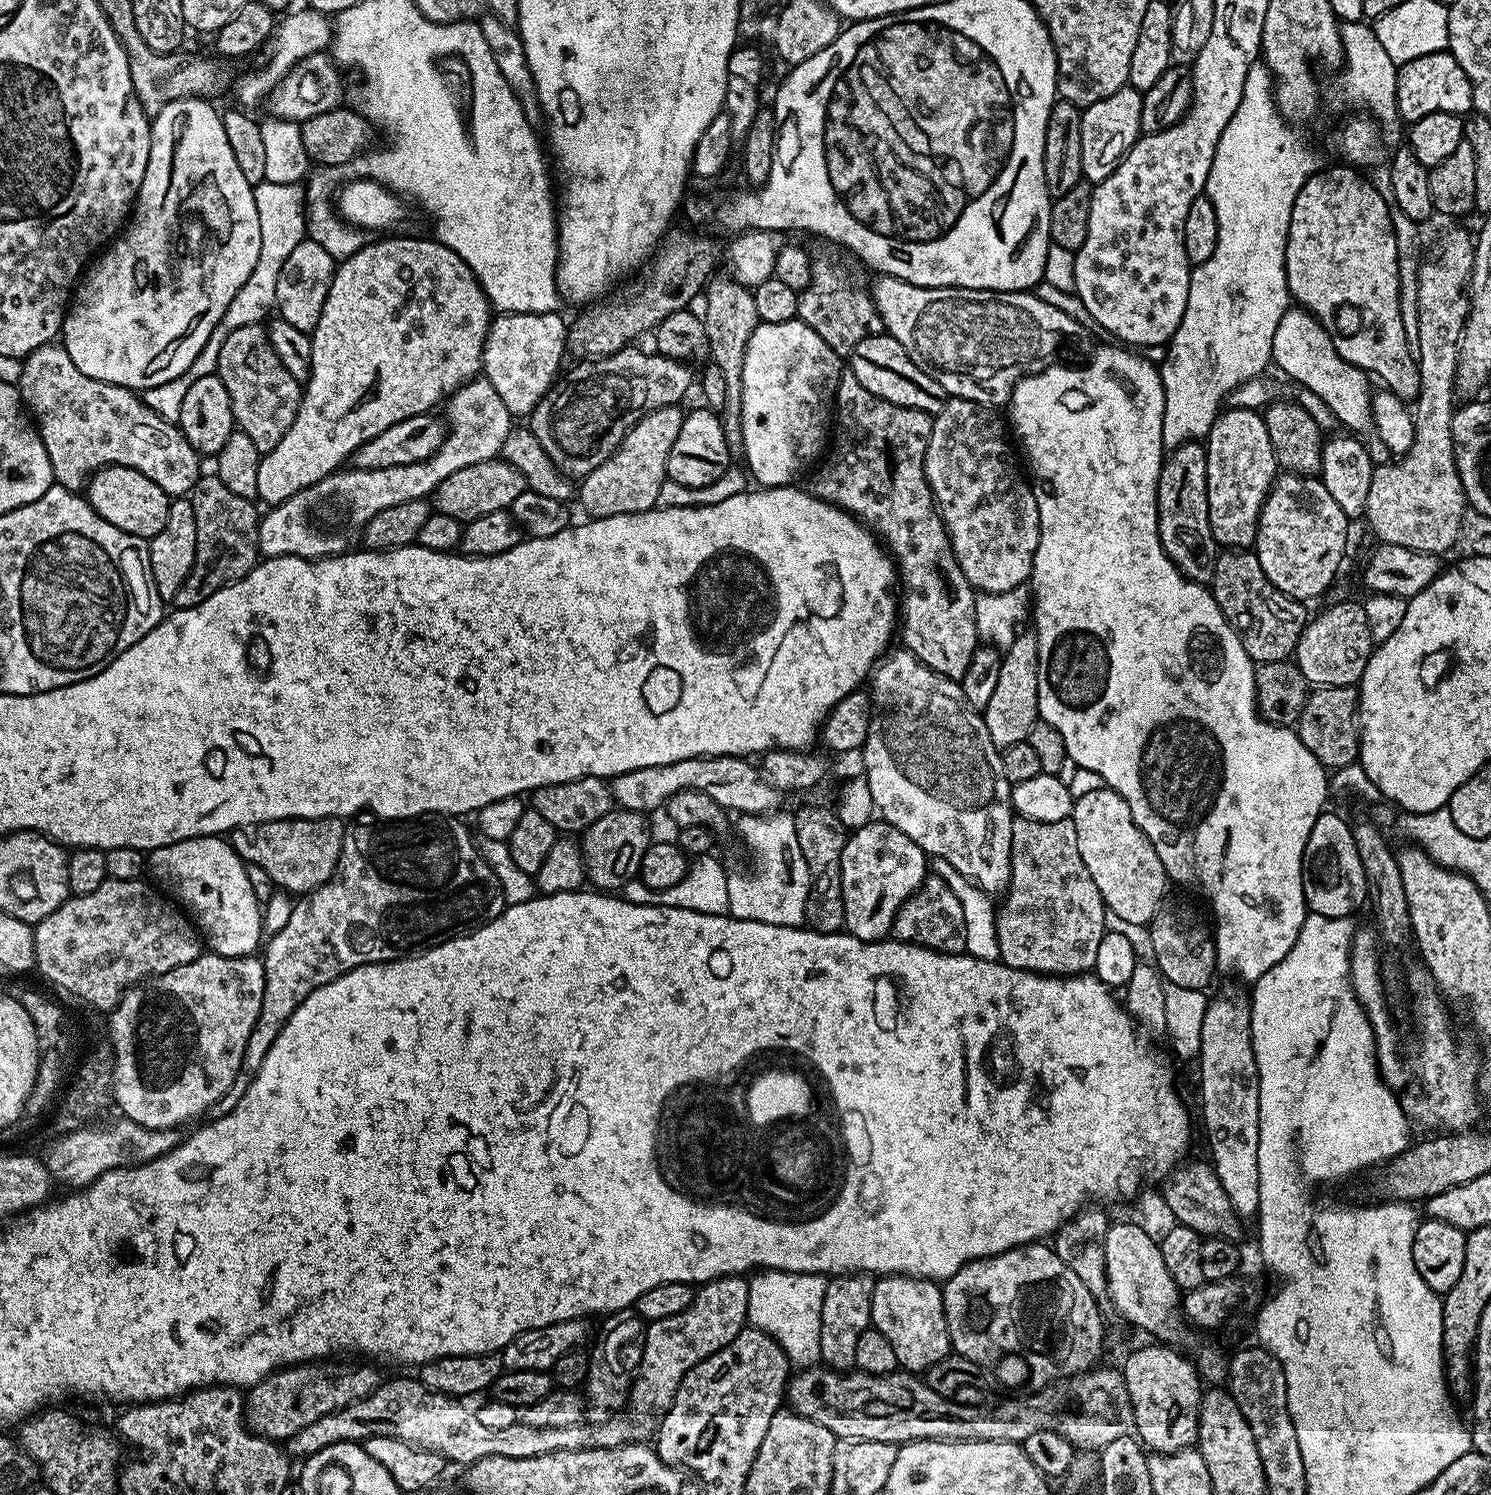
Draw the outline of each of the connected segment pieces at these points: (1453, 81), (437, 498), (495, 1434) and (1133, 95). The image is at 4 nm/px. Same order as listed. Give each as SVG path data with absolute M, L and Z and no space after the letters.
M1445 50L1424 54L1399 65L1396 74L1396 105L1400 119L1404 122L1426 118L1426 114L1435 112L1468 114L1473 111L1472 83L1470 78L1466 78L1466 70L1458 66L1451 52Z
M502 458L483 460L456 470L449 478L444 478L433 492L432 505L435 511L448 514L465 524L485 514L509 509L514 500L527 491L527 488L522 474Z
M419 1378L412 1380L388 1380L385 1379L379 1388L376 1388L369 1396L348 1404L342 1410L326 1414L326 1418L318 1418L318 1422L310 1422L306 1430L298 1430L298 1434L291 1436L286 1441L286 1451L289 1457L307 1458L313 1456L318 1450L322 1450L331 1444L338 1442L362 1442L366 1438L398 1438L398 1442L413 1444L415 1448L437 1452L444 1457L445 1461L461 1466L467 1466L478 1462L482 1458L538 1458L542 1454L554 1454L555 1452L569 1452L570 1450L602 1450L603 1448L621 1448L623 1444L635 1444L649 1439L648 1432L635 1420L637 1417L631 1411L625 1410L606 1418L606 1422L597 1424L575 1424L574 1426L526 1426L517 1422L514 1426L505 1426L497 1430L487 1427L478 1422L475 1411L467 1408L463 1399L438 1394L426 1386L422 1386Z
M1126 86L1102 102L1094 102L1081 111L1082 118L1082 177L1095 186L1102 183L1120 164L1120 159L1136 145L1142 133L1142 94Z

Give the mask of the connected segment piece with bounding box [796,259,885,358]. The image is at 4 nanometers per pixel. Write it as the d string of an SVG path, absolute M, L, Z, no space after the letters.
M817 259L813 263L812 281L810 286L806 286L806 290L798 295L796 315L803 324L810 326L810 330L814 330L814 334L818 334L818 338L822 338L822 342L826 342L826 346L830 346L830 350L834 350L837 356L841 358L851 357L852 351L858 346L858 342L862 342L871 336L879 336L885 331L884 319L880 317L880 311L872 300L871 291L867 287L859 288L848 277L844 269L839 268L836 264L831 264L828 260Z

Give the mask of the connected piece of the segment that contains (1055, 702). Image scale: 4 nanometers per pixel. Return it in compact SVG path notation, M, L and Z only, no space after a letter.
M1112 344L1098 349L1089 358L1088 365L1085 368L1067 368L1066 365L1060 364L1061 362L1056 362L1045 368L1044 371L1039 372L1037 376L1023 376L1014 386L1012 399L1006 408L1011 431L1014 433L1018 444L1018 439L1020 439L1020 444L1024 447L1025 454L1028 455L1028 464L1032 467L1032 472L1030 471L1032 493L1036 496L1038 514L1040 515L1040 541L1038 542L1038 550L1034 554L1034 566L1030 577L1030 600L1034 605L1030 612L1030 620L1031 623L1036 623L1034 631L1038 638L1038 710L1040 711L1040 719L1046 721L1050 726L1054 726L1054 730L1058 730L1058 734L1062 734L1064 745L1068 751L1068 760L1071 763L1074 762L1073 765L1076 768L1085 768L1086 770L1092 770L1094 774L1100 774L1105 785L1114 789L1128 803L1130 814L1134 814L1134 822L1138 826L1138 830L1142 830L1142 834L1146 834L1146 838L1150 838L1154 850L1158 850L1158 858L1162 858L1162 866L1166 870L1169 881L1173 885L1181 884L1184 888L1197 888L1208 899L1208 904L1212 907L1213 917L1211 916L1211 919L1214 921L1217 969L1221 973L1229 972L1230 975L1237 976L1240 980L1258 980L1260 982L1264 980L1266 970L1270 970L1278 962L1282 962L1282 958L1286 958L1286 954L1290 954L1290 946L1294 946L1294 942L1298 938L1298 930L1302 930L1302 922L1306 915L1306 905L1304 903L1304 851L1306 850L1306 842L1310 838L1310 830L1314 830L1314 822L1320 817L1320 813L1325 811L1324 799L1329 799L1330 796L1328 791L1329 773L1318 762L1318 758L1314 758L1314 754L1310 754L1310 750L1306 750L1306 746L1302 746L1302 742L1296 737L1295 731L1291 727L1269 724L1267 720L1261 718L1260 713L1256 711L1256 683L1254 682L1256 670L1252 660L1246 654L1238 634L1222 614L1222 610L1218 606L1216 599L1212 597L1211 591L1205 585L1186 579L1176 569L1174 562L1170 562L1166 550L1162 550L1162 542L1158 538L1158 514L1156 513L1158 478L1166 455L1166 449L1162 442L1162 414L1164 413L1162 378L1160 377L1159 367L1155 363L1151 364L1150 361L1143 360L1140 356L1135 356L1132 353L1135 351L1129 350L1127 347Z

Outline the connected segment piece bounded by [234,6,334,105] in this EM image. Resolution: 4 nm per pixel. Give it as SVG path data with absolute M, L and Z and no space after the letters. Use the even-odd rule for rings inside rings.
M301 7L301 12L292 10L279 21L278 27L270 41L272 53L268 56L268 64L261 66L257 72L252 72L249 76L244 76L235 81L234 93L241 100L239 103L256 104L265 101L274 90L276 83L286 75L287 72L302 58L306 58L315 52L323 52L332 43L332 33L334 24L323 12L316 12L313 8ZM288 16L288 17L287 17ZM285 18L285 20L284 20ZM244 103L244 104L243 104Z

